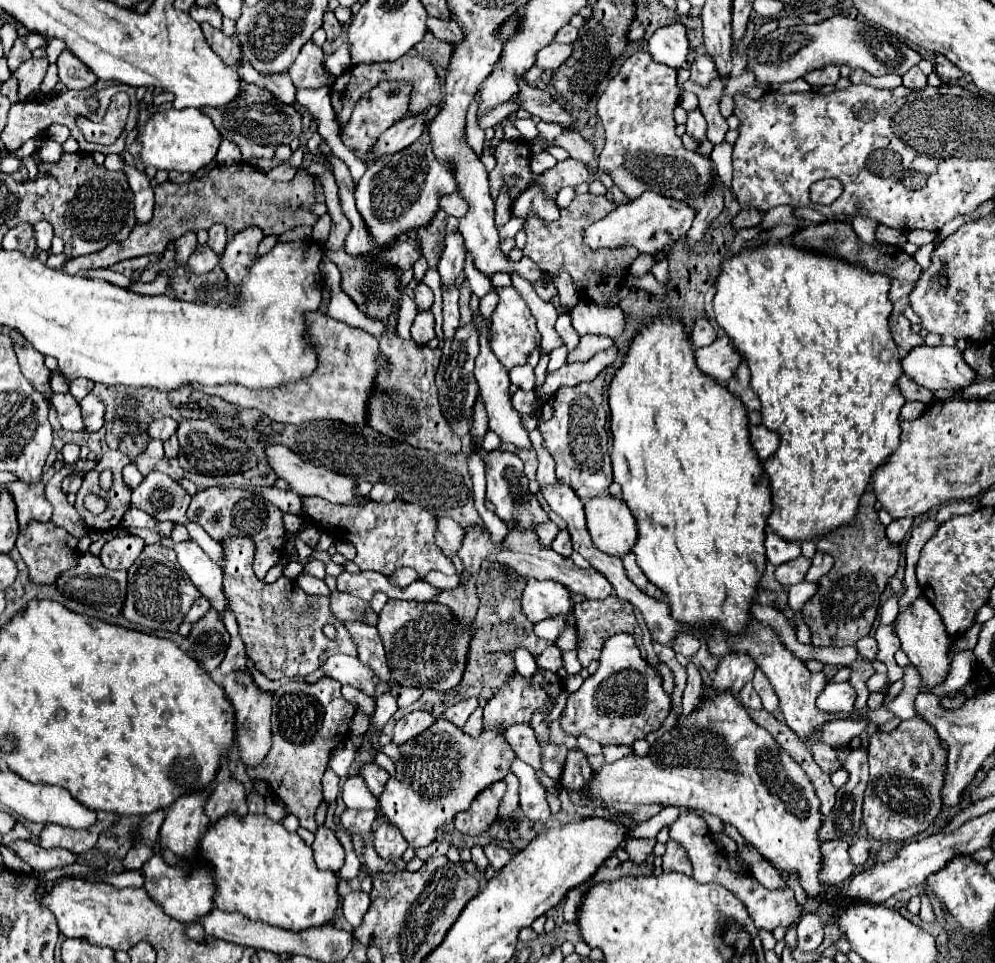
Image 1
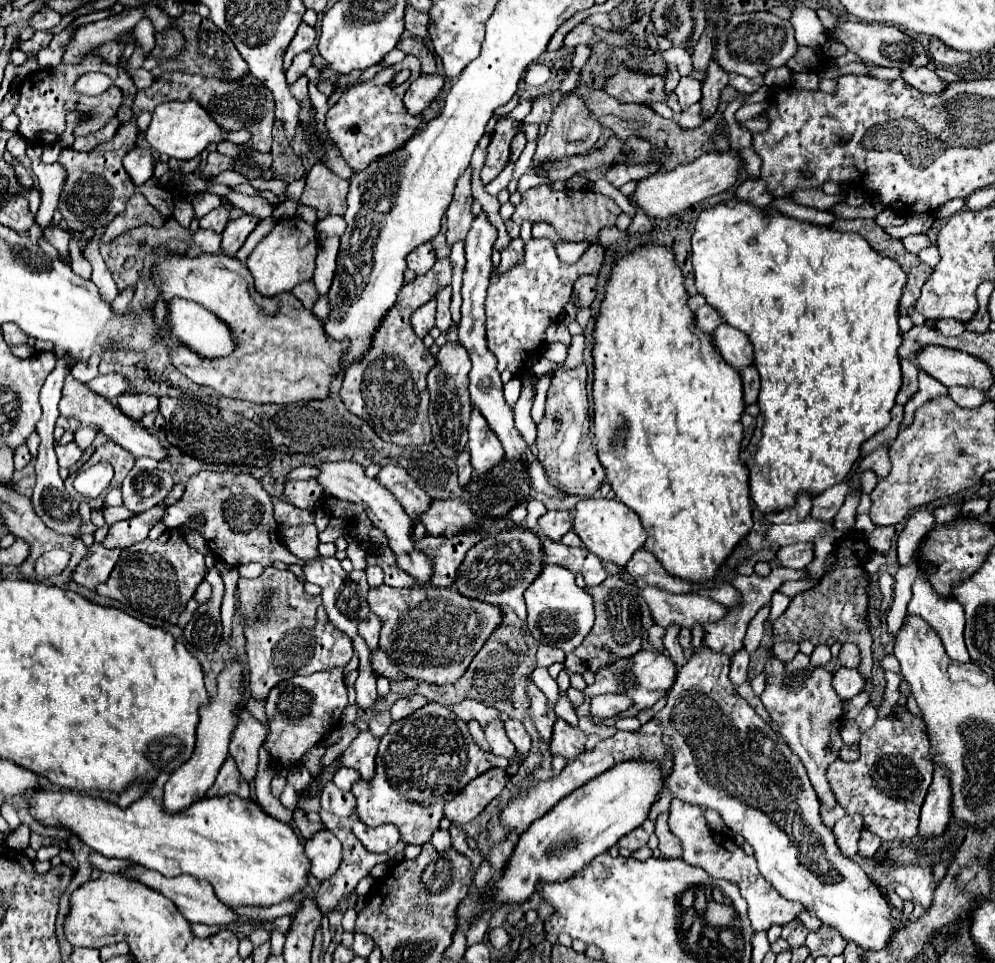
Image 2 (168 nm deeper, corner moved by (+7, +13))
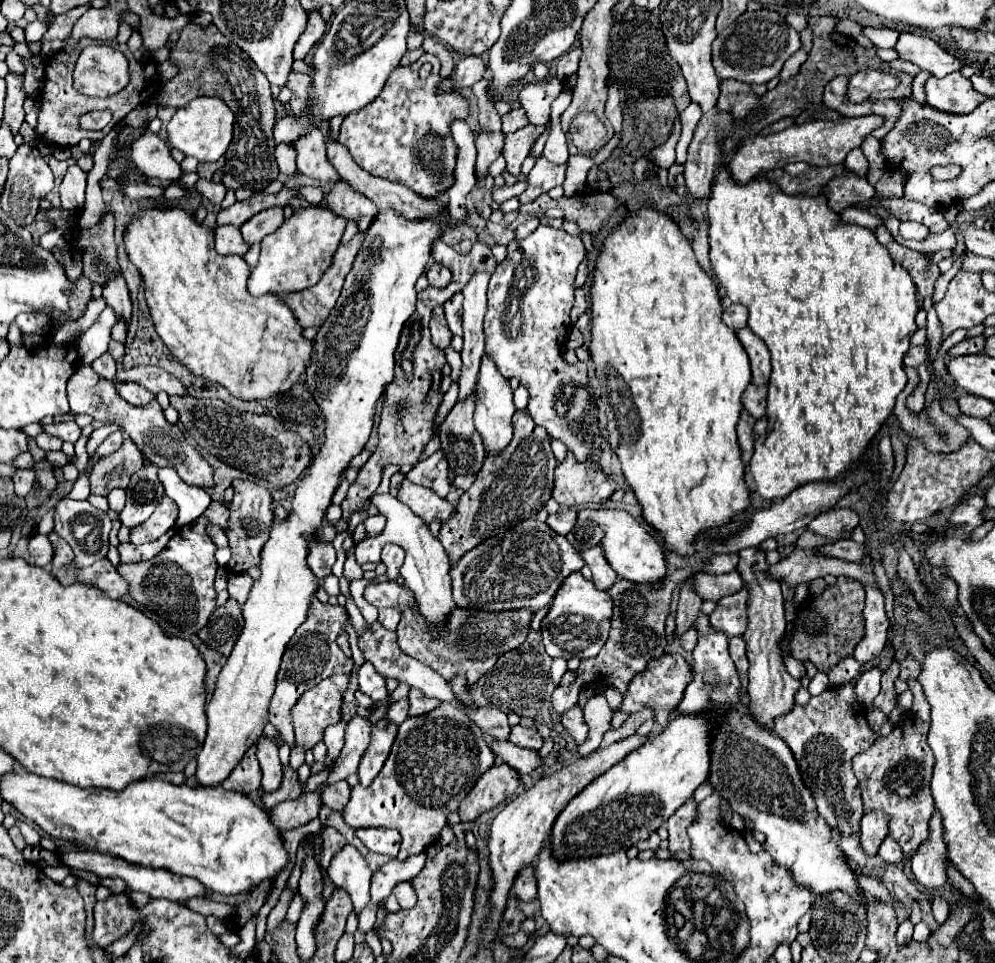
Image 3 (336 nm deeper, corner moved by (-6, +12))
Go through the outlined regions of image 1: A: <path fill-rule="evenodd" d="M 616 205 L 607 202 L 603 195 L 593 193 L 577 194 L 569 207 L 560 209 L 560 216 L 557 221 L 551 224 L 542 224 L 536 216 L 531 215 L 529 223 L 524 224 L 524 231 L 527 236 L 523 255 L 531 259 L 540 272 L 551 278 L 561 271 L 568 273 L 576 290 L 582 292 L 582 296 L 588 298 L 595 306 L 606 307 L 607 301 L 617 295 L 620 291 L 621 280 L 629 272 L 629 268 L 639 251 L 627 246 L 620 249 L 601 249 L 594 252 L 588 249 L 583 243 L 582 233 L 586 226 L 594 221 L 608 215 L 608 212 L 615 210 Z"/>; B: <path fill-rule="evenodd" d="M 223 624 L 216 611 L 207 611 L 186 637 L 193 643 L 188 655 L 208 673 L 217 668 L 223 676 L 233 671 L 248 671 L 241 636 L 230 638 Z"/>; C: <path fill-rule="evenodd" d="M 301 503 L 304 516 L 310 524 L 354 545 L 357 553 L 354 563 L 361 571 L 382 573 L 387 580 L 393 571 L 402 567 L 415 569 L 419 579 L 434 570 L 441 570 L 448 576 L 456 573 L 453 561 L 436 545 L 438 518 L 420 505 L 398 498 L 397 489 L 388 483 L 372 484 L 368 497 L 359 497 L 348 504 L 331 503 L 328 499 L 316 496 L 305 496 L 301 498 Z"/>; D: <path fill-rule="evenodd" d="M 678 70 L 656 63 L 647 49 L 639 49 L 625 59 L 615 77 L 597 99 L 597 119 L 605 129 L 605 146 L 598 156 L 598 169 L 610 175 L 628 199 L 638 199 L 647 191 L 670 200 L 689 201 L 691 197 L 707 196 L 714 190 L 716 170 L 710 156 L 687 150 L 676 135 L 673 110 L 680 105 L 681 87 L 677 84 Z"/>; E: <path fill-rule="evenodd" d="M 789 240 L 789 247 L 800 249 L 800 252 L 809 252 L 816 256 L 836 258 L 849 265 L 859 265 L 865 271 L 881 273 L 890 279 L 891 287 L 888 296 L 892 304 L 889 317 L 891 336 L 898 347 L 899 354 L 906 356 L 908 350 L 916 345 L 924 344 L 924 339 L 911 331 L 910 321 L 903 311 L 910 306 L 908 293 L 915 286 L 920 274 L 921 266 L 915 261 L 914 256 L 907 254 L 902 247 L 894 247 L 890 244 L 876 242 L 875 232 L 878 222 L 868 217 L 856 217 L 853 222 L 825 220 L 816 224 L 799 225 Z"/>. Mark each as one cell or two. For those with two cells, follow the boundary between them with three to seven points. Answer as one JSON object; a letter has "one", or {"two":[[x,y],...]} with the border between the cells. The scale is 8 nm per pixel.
{"A":"one","B":{"two":[[230,638],[225,653],[218,667]]},"C":{"two":[[367,497],[383,502],[398,498]]},"D":"one","E":{"two":[[852,222],[851,226],[860,240],[866,244],[876,242]]}}

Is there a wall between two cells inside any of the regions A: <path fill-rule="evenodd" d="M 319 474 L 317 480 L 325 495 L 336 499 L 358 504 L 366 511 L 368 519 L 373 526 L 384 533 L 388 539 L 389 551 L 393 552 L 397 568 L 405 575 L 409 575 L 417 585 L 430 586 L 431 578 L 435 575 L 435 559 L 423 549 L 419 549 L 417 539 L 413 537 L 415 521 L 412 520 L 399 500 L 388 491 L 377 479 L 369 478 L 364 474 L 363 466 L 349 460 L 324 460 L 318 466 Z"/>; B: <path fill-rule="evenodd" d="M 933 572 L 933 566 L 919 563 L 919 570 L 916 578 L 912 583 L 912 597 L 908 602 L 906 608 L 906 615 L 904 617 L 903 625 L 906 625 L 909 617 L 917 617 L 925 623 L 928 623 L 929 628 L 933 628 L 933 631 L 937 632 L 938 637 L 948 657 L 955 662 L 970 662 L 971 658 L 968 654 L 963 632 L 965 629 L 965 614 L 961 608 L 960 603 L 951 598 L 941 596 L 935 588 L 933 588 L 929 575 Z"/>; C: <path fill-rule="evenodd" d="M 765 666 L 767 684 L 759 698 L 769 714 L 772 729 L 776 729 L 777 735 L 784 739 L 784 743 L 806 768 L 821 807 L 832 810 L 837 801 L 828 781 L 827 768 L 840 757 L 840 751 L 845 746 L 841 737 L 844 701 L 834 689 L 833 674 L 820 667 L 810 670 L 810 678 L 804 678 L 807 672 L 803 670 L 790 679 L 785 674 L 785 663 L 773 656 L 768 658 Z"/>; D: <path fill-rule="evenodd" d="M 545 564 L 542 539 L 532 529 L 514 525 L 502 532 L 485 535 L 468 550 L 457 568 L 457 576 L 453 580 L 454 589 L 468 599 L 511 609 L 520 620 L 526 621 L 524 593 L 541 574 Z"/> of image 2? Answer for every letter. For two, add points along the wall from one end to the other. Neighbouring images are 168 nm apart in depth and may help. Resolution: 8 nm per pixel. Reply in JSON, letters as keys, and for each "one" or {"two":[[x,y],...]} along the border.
{"A":"one","B":"one","C":"one","D":"one"}

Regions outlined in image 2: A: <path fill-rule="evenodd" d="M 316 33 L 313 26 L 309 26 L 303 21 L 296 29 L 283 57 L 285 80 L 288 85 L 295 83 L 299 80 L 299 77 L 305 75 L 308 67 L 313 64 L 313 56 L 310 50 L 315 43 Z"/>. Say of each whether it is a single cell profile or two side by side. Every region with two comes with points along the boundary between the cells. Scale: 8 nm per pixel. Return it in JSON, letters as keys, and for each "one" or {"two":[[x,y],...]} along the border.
{"A":{"two":[[309,50],[298,53],[292,59],[287,70]]}}

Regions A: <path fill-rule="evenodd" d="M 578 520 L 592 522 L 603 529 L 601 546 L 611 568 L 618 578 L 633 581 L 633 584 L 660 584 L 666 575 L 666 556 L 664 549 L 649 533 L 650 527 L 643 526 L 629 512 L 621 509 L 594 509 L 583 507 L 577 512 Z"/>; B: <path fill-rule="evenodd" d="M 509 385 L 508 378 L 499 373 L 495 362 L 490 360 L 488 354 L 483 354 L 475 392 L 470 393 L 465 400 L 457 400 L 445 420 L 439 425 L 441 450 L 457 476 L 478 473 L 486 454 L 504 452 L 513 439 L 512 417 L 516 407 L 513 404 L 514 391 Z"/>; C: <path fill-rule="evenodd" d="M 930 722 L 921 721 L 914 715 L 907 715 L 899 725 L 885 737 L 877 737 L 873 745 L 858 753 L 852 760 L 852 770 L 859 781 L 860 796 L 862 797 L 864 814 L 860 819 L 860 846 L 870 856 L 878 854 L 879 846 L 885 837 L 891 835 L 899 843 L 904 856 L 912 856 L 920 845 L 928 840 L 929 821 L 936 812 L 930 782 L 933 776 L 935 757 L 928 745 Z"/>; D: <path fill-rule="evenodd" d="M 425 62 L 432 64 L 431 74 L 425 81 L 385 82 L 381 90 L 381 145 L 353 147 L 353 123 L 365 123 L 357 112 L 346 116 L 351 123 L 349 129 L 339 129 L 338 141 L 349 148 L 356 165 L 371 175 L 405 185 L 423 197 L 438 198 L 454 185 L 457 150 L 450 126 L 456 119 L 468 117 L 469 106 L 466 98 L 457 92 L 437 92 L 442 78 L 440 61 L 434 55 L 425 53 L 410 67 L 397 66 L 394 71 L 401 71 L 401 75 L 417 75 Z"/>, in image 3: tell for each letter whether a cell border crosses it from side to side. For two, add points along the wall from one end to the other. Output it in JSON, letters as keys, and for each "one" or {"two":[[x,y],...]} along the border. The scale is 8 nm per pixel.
{"A":"one","B":{"two":[[475,392],[473,398],[473,423],[486,453]]},"C":{"two":[[864,812],[880,810],[887,818],[888,834]]},"D":"one"}

